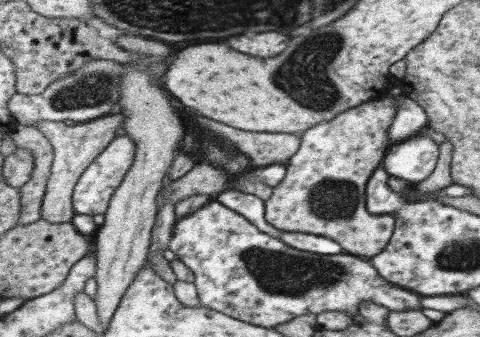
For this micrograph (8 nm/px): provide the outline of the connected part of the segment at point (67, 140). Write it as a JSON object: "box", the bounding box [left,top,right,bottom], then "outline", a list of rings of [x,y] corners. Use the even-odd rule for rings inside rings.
{"box":[27,114,121,223],"outline":[[[120,114],[99,117],[84,123],[77,123],[67,126],[57,121],[39,121],[27,124],[35,126],[37,130],[44,134],[45,138],[51,143],[53,149],[53,160],[50,166],[50,173],[46,180],[46,189],[40,208],[40,218],[51,223],[70,222],[74,215],[71,208],[71,195],[79,175],[85,167],[111,142],[117,126],[121,125]]]}

